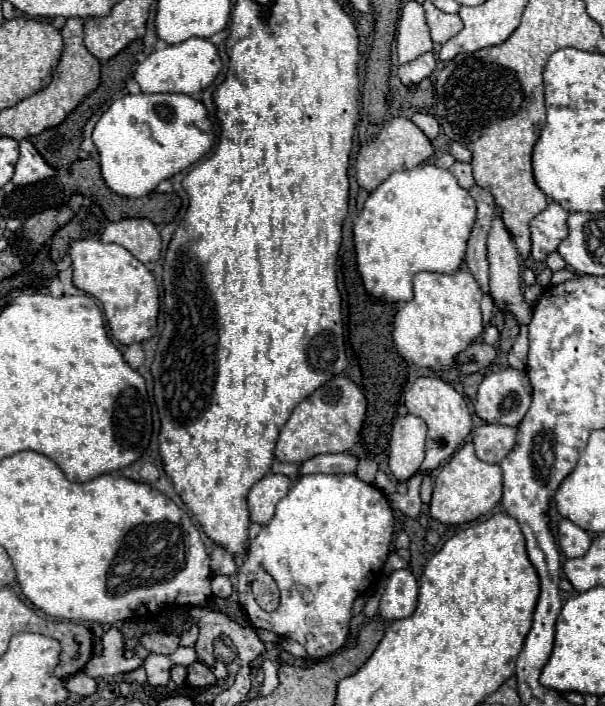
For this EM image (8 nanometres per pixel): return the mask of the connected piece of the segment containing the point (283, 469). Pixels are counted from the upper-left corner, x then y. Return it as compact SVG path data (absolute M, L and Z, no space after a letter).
M274 463L270 471L280 473L280 475L288 475L290 479L294 479L298 475L298 467L300 465L296 465L296 463Z

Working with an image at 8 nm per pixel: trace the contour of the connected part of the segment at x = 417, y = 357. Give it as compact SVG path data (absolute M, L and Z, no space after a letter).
M468 269L452 275L422 271L414 275L414 299L408 301L394 317L392 339L398 353L420 367L448 369L454 357L464 351L482 333L480 299L482 289Z

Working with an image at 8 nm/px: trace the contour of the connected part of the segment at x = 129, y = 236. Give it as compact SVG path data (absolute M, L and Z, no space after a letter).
M122 219L118 223L108 223L100 241L120 243L124 249L132 251L140 263L160 259L160 235L150 219Z

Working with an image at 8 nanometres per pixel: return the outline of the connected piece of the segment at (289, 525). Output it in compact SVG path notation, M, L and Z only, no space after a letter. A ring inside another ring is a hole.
M318 473L318 475L304 475L304 477L300 477L300 479L290 487L288 495L278 501L274 519L272 519L268 525L262 527L262 531L258 533L258 537L256 537L254 541L248 543L248 553L246 553L246 561L248 561L250 565L262 567L262 569L264 569L266 573L270 573L272 579L276 581L276 585L278 585L278 589L280 589L280 605L278 605L278 609L272 611L272 613L266 613L266 611L262 611L262 609L258 607L258 603L256 603L254 597L252 597L250 583L248 583L248 579L246 579L246 575L244 575L242 571L238 573L238 601L240 601L240 605L244 607L244 611L246 611L248 619L250 619L250 623L252 623L256 629L274 631L274 633L278 633L278 635L282 635L282 637L290 637L290 639L298 641L298 643L308 651L308 655L310 655L312 659L328 657L328 655L336 653L336 651L344 645L346 635L348 635L348 623L350 623L350 619L352 619L352 613L350 613L352 603L354 603L354 599L356 599L360 593L364 593L364 591L372 585L372 581L374 581L376 575L380 573L380 569L382 569L382 565L384 565L384 561L386 561L386 557L388 557L388 553L390 553L392 533L394 533L392 509L390 509L390 505L388 505L388 499L384 497L384 493L378 491L374 485L360 481L356 475L322 475L322 473Z

